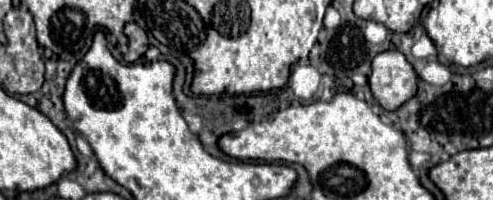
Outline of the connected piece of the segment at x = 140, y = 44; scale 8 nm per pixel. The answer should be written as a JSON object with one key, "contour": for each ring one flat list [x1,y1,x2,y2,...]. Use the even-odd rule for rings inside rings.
{"contour":[[127,23,125,25,125,35,129,37,129,51,127,55,123,57,127,63,133,63,135,59,139,59,147,47,149,47,149,41,147,41,147,33,137,25,137,23]]}

